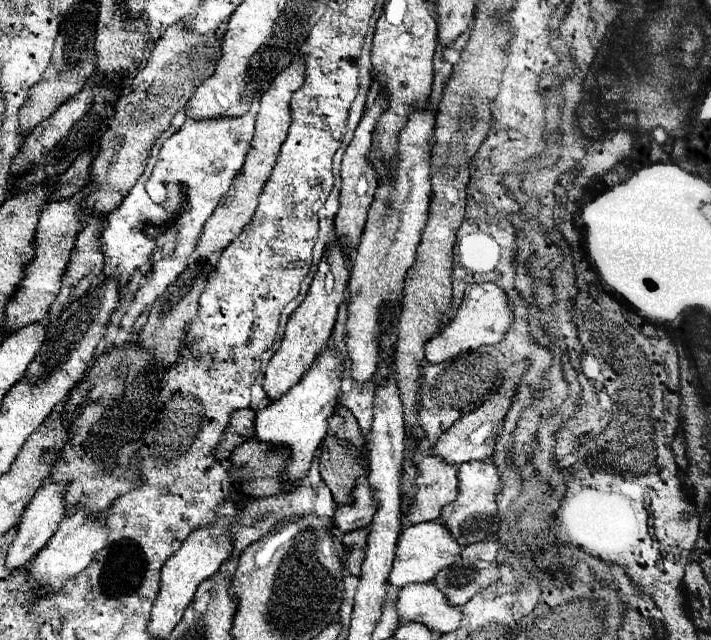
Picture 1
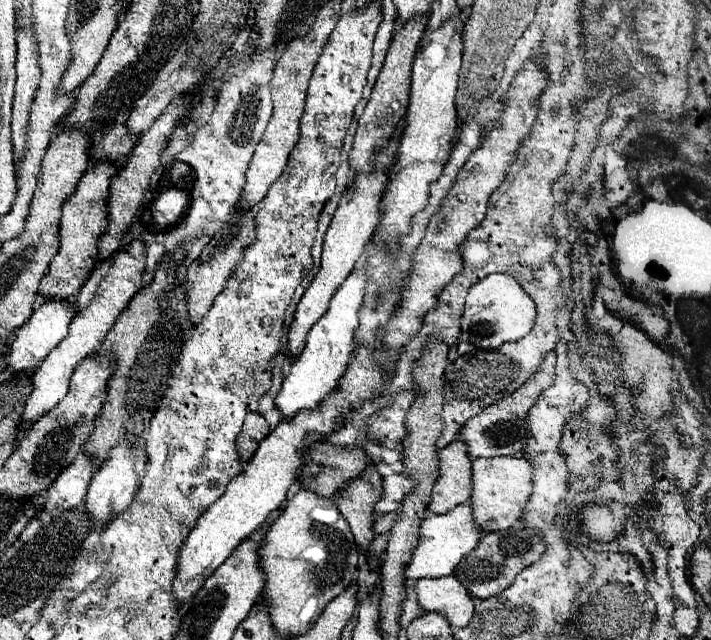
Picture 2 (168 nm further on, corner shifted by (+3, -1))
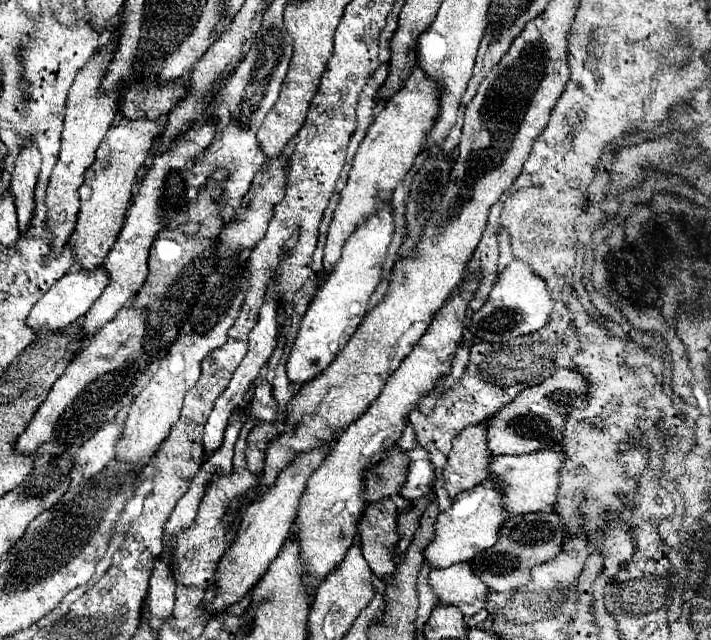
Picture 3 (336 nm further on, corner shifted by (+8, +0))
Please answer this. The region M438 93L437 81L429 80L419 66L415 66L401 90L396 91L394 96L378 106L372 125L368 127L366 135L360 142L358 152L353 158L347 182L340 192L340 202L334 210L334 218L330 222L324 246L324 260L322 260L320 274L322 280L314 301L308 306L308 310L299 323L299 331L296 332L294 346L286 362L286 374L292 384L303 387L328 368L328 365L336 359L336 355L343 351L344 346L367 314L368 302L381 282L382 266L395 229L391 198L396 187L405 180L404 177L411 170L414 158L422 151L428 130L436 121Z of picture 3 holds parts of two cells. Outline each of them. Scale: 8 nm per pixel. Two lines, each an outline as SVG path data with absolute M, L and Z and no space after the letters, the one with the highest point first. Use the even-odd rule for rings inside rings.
M415 66L401 90L378 106L372 125L368 127L353 158L347 182L340 192L340 202L329 225L320 274L322 278L327 277L336 267L348 237L368 217L374 216L386 202L391 201L396 187L405 180L414 158L422 151L428 130L436 121L438 93L437 81L429 80L419 66Z
M391 201L386 202L380 211L374 216L368 217L356 231L353 232L345 241L344 248L340 255L340 260L337 261L336 267L325 278L322 278L319 283L319 287L316 291L316 297L314 301L308 306L308 310L303 315L301 323L299 323L299 331L296 332L294 346L289 353L288 360L286 362L286 374L288 380L297 386L303 387L304 384L314 380L316 376L319 376L328 365L336 359L336 355L339 355L340 351L343 351L344 346L351 339L352 334L356 332L356 329L361 324L365 314L368 311L369 300L372 293L376 290L380 284L382 278L383 264L387 257L389 246L393 238L394 233L394 219L392 212Z

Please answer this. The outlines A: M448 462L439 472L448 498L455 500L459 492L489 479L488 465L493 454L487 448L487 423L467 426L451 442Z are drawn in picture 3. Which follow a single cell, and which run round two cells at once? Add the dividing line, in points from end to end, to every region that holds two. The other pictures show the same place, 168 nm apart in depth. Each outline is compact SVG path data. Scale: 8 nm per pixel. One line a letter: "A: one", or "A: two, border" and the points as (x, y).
A: one

